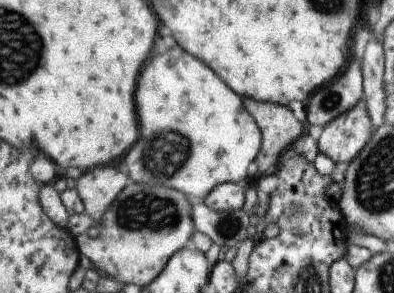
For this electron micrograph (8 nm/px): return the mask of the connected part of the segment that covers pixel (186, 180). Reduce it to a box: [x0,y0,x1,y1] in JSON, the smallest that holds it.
[126,46,263,202]

